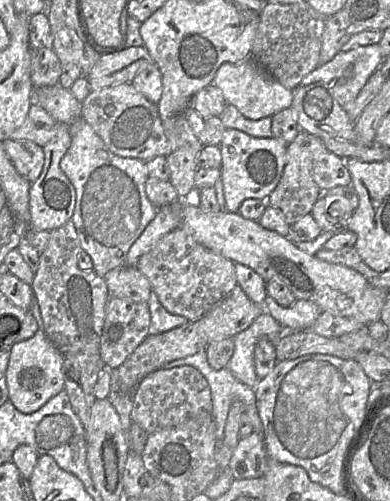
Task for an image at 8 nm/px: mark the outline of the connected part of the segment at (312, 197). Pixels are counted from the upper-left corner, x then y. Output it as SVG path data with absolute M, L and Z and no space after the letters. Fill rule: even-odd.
M300 129L294 140L287 145L286 164L282 177L265 203L269 207L279 209L291 227L304 216L311 213L316 201L322 194L313 179L313 163L318 156L328 152L322 140Z

